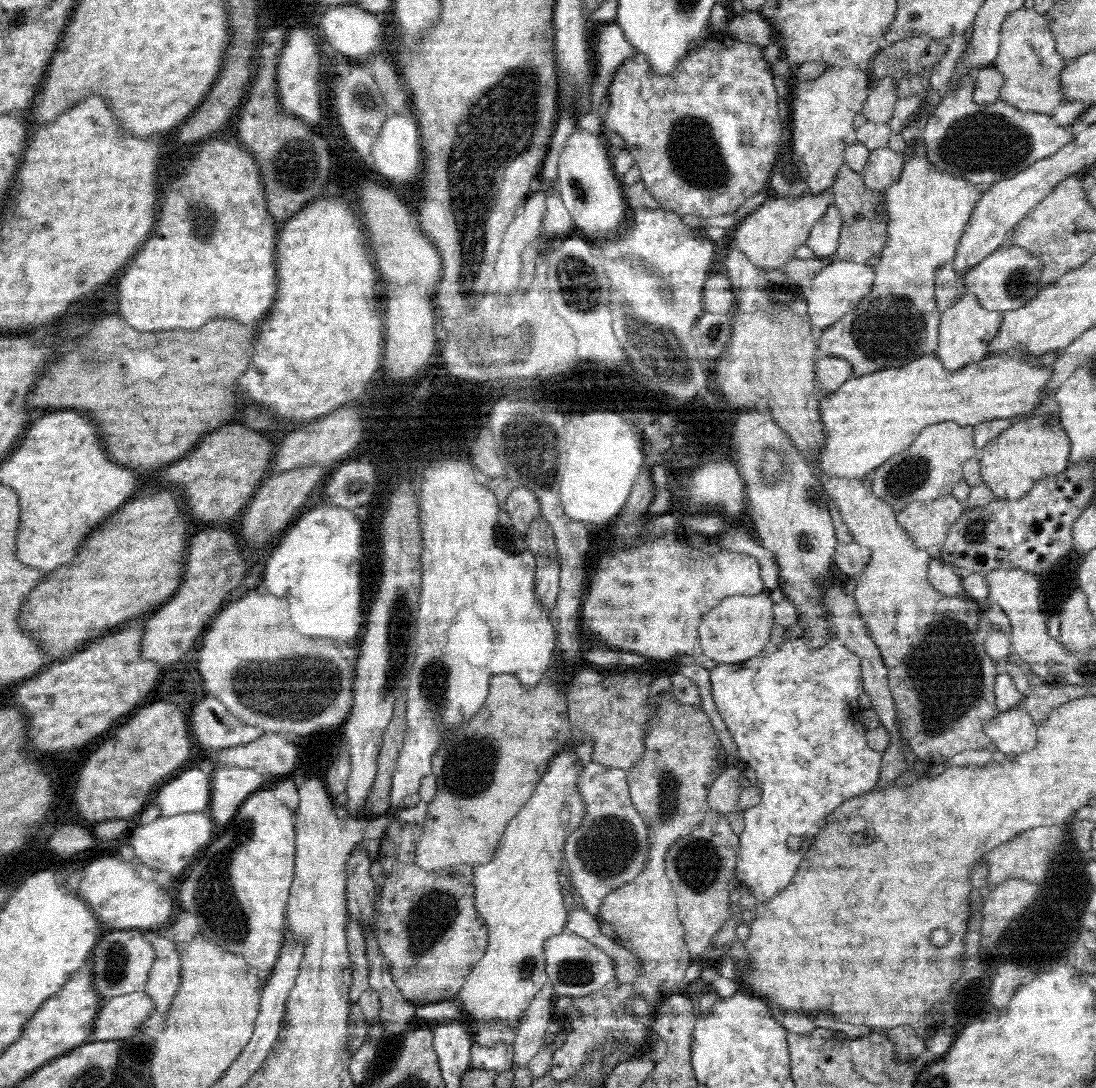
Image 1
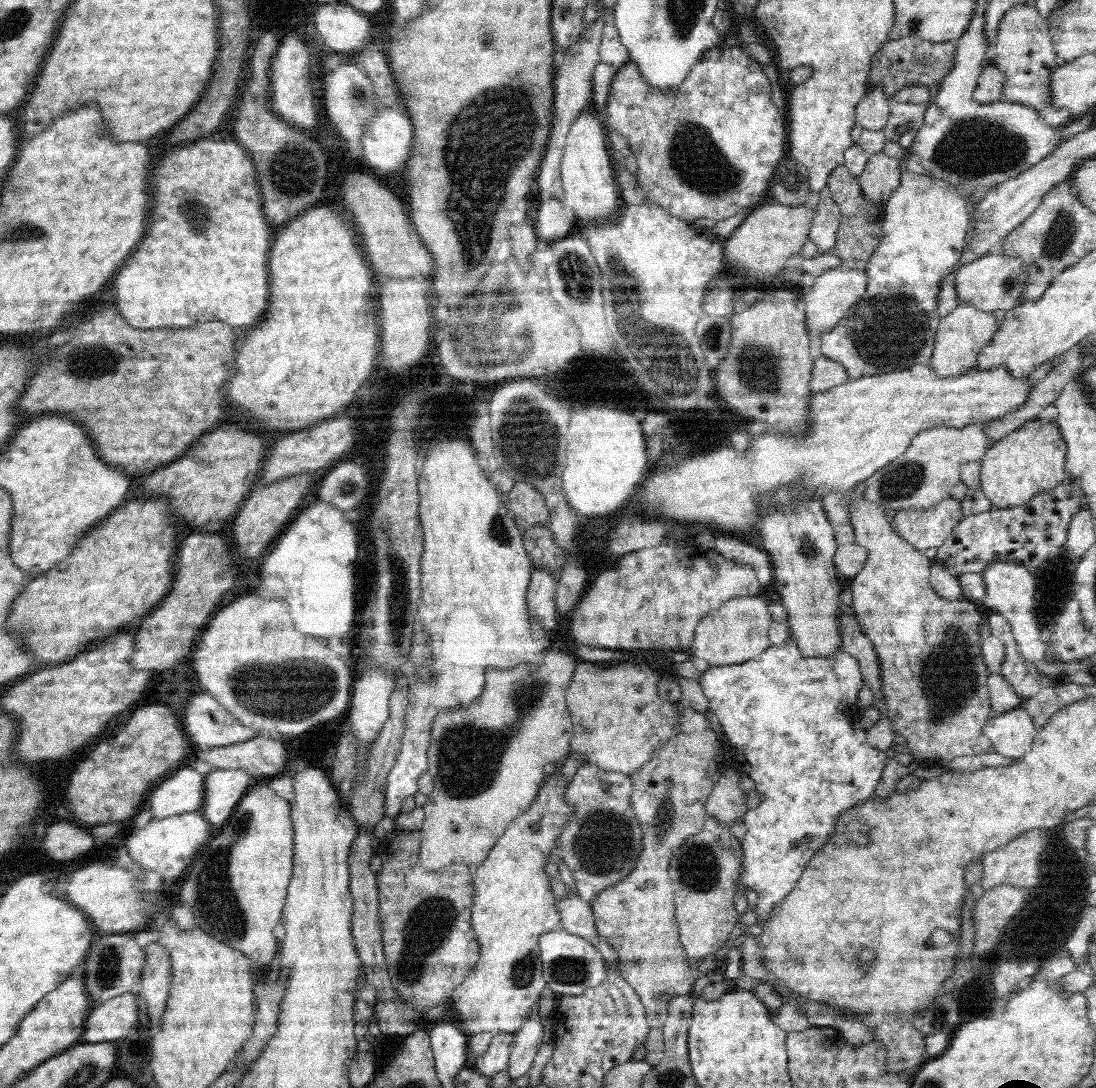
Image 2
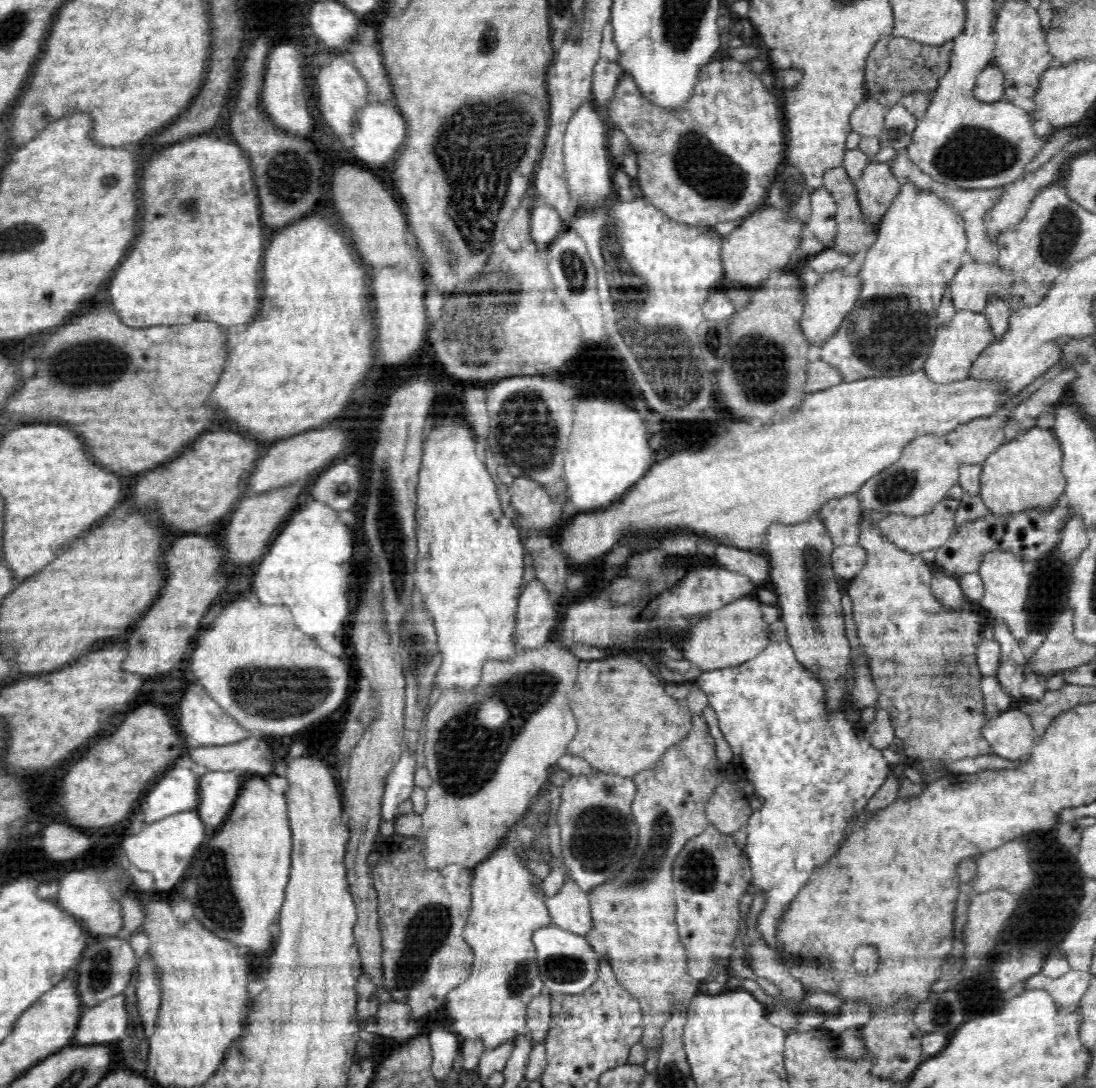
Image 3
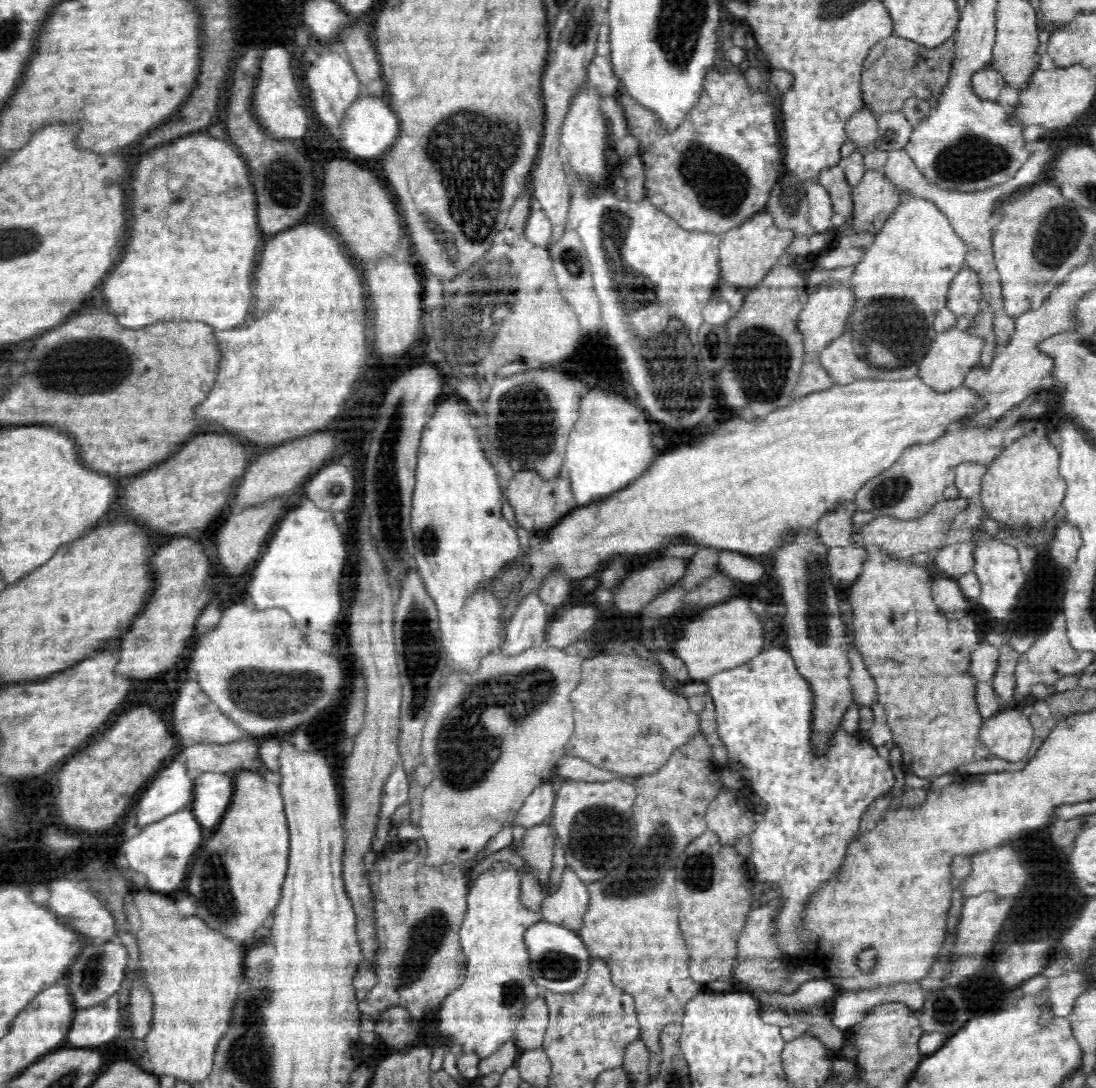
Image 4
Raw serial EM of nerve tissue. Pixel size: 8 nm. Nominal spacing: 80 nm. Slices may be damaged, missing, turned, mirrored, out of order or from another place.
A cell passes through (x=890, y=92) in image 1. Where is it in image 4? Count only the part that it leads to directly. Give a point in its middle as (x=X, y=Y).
(x=863, y=127)

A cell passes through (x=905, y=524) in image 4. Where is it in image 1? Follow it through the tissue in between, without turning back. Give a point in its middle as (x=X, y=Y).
(x=928, y=522)

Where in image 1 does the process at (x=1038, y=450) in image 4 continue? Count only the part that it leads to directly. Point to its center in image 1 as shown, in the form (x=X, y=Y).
(x=1033, y=448)

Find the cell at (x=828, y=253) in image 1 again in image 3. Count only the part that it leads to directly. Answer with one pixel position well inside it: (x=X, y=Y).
(x=824, y=214)

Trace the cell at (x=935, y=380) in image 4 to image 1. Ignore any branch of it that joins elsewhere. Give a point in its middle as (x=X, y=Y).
(x=968, y=330)

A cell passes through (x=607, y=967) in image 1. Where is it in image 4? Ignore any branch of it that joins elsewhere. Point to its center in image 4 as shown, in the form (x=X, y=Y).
(x=561, y=961)

